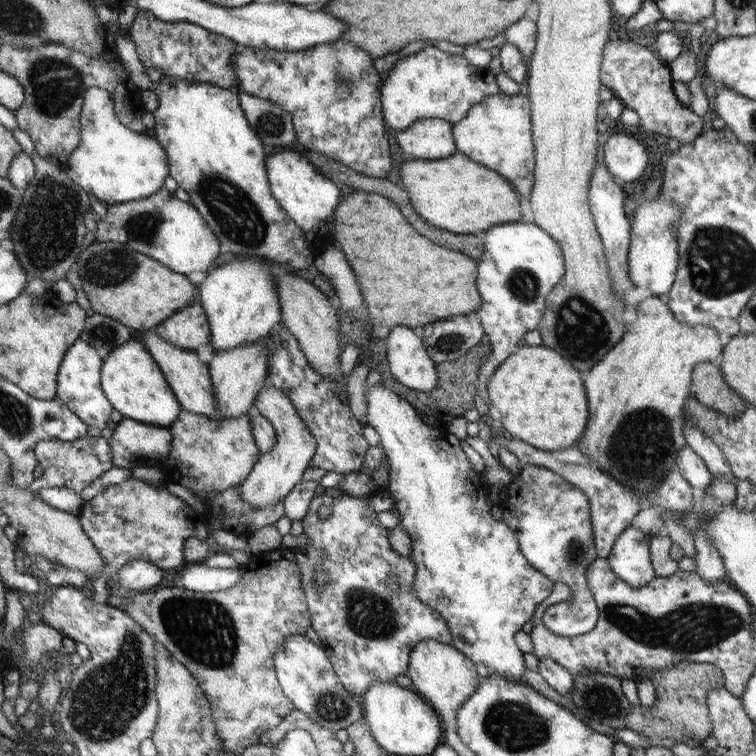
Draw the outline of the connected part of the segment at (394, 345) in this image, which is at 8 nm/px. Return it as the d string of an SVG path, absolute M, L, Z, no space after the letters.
M396 326L385 339L390 372L404 387L432 392L439 385L438 364L428 356L419 330Z

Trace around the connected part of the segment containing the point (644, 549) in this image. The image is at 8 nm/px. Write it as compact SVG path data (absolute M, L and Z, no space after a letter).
M632 525L615 540L607 561L611 569L630 586L640 588L658 576L650 544L651 536Z

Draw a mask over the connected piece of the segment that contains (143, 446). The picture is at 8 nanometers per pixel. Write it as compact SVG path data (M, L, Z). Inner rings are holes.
M122 417L107 441L111 445L114 466L132 469L136 465L163 467L171 454L172 440L174 435L168 427Z

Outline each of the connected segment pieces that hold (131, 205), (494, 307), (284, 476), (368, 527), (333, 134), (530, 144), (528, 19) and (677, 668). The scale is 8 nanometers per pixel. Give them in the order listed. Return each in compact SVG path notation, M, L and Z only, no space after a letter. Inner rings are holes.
M165 188L151 197L124 203L106 205L104 218L94 213L96 220L95 240L120 242L130 250L148 254L164 266L172 266L179 274L209 272L220 254L219 237L209 226L207 219L198 214L196 206L178 199Z
M516 221L491 226L490 229L484 231L484 255L478 266L478 290L482 295L482 306L476 310L475 314L480 316L483 327L487 329L489 334L487 342L491 346L490 358L479 370L478 386L480 397L486 402L488 412L490 412L492 403L488 398L487 385L490 377L496 372L496 364L506 361L506 358L514 352L514 348L523 343L527 332L539 328L547 310L547 297L563 281L564 274L567 273L567 264L560 244L556 243L556 240L543 227L539 227L536 223Z
M267 384L256 396L254 405L258 412L275 427L278 441L275 448L259 457L250 476L239 485L240 498L253 508L267 508L285 498L296 485L303 481L302 474L315 456L316 441L307 426L300 420L299 415L296 414L295 406L284 391L274 389Z
M324 493L324 494L320 494L320 496L314 496L314 498L312 498L312 500L309 502L309 511L307 512L307 515L305 516L304 519L300 520L302 522L302 527L304 527L304 534L306 534L307 542L303 546L297 546L297 547L294 547L287 551L290 559L294 560L299 565L299 571L300 571L300 574L302 574L303 591L304 591L304 594L306 594L308 606L310 606L310 611L312 614L312 628L315 630L315 632L320 637L320 640L321 640L320 646L324 647L324 650L326 650L327 654L330 656L331 662L334 664L335 673L338 675L339 679L343 683L343 686L345 688L347 688L349 691L352 691L352 694L361 694L361 695L364 694L365 692L367 692L367 690L369 688L371 688L371 686L373 684L376 684L377 682L392 681L396 677L406 674L406 672L408 670L408 665L410 664L410 656L411 656L412 649L414 649L415 646L419 644L419 642L422 642L424 640L436 640L438 642L442 642L444 644L449 644L450 646L453 646L453 641L454 641L453 635L451 634L451 631L449 630L447 622L446 622L446 620L444 620L443 615L440 614L439 612L436 612L434 609L432 609L430 606L428 606L427 603L425 603L424 601L421 601L420 598L417 597L417 594L415 593L415 590L413 589L413 586L411 585L411 583L414 581L414 578L415 578L415 572L417 571L415 562L411 559L411 557L406 557L406 556L402 556L401 554L398 554L395 551L395 549L391 546L389 531L387 530L386 527L380 526L381 522L377 518L377 512L375 512L370 507L370 505L368 505L368 497L370 497L370 495L372 495L372 494L369 494L368 496L364 496L364 497L355 497L355 496L347 495L347 494L343 494L340 496L327 496ZM320 506L330 506L330 508L332 508L332 514L330 514L330 517L328 517L326 519L320 519L320 517L317 516L318 509L320 508ZM320 566L323 566L326 569L329 579L328 579L328 583L326 585L327 586L326 589L324 591L320 591L320 593L319 593L317 591L317 588L313 585L313 582L315 579L314 570L318 569ZM389 574L395 574L395 576L397 576L397 578L399 578L399 589L397 591L392 592L389 589L389 584L387 583Z
M328 42L302 51L276 51L273 49L254 49L243 45L233 54L239 86L237 90L270 99L283 107L294 118L298 149L318 152L330 160L374 178L386 178L392 170L390 144L386 138L386 126L382 120L382 78L372 66L372 58L350 42Z
M498 91L485 98L472 106L466 117L454 124L454 139L458 152L503 175L522 200L531 196L535 184L535 141L528 96Z
M533 2L526 14L514 25L508 26L503 32L504 43L510 43L520 51L523 58L530 58L534 52L537 35L538 5Z
M682 661L651 676L656 691L656 700L651 707L642 703L632 705L626 715L626 728L650 741L648 746L663 746L672 749L678 743L696 748L712 735L710 707L707 696L711 690L725 686L721 670L713 664Z

